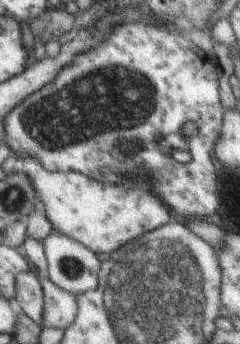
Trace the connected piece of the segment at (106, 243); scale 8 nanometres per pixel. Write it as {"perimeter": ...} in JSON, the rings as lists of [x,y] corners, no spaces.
{"perimeter":[[[20,155],[18,158],[27,181],[35,187],[37,197],[43,202],[46,217],[54,231],[75,239],[97,255],[114,252],[143,233],[151,232],[173,219],[167,205],[163,205],[163,201],[151,193],[150,183],[145,183],[147,173],[143,173],[141,183],[125,183],[125,179],[122,179],[118,185],[105,185],[79,172],[47,171],[33,157]]]}

